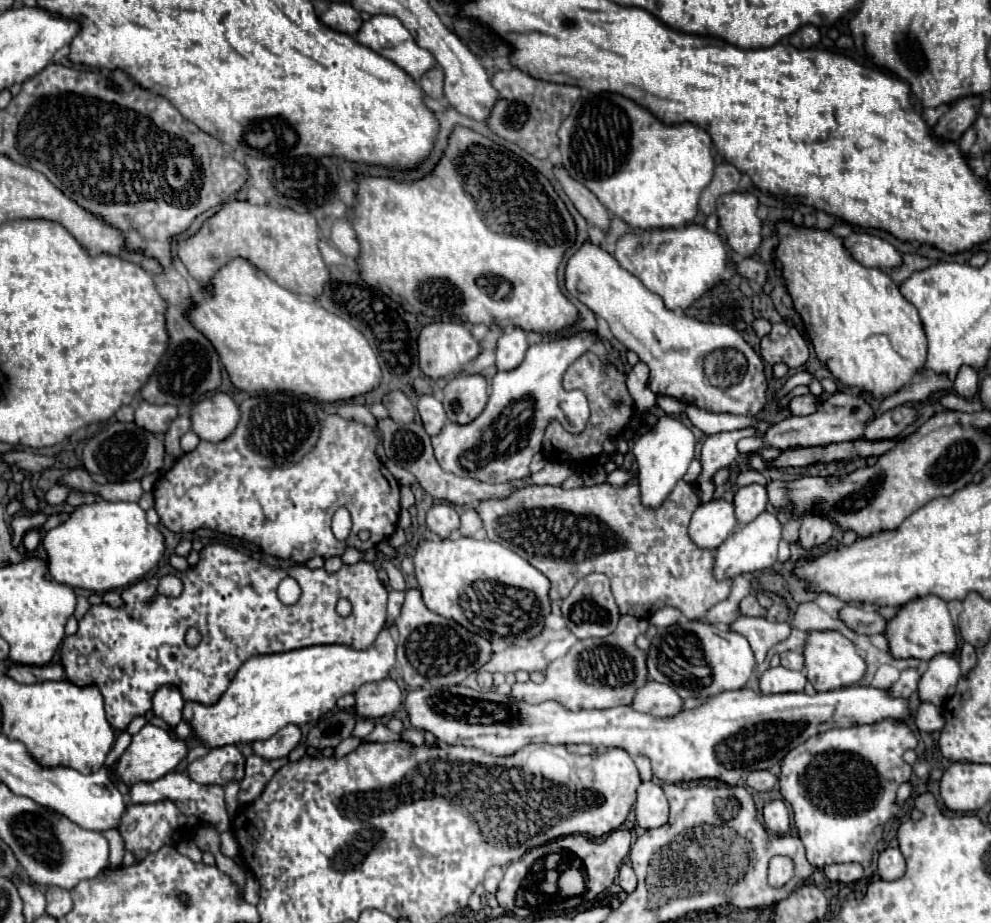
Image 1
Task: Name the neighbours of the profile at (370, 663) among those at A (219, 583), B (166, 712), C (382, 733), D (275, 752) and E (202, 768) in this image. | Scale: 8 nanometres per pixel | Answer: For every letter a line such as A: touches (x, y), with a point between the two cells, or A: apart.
A: touches (279, 652)
B: touches (182, 709)
C: apart
D: touches (276, 732)
E: touches (224, 745)

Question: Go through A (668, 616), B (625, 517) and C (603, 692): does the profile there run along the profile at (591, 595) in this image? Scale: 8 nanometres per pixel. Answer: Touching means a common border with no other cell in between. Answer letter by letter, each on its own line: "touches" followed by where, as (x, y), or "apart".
A: apart
B: touches (609, 587)
C: touches (607, 634)

